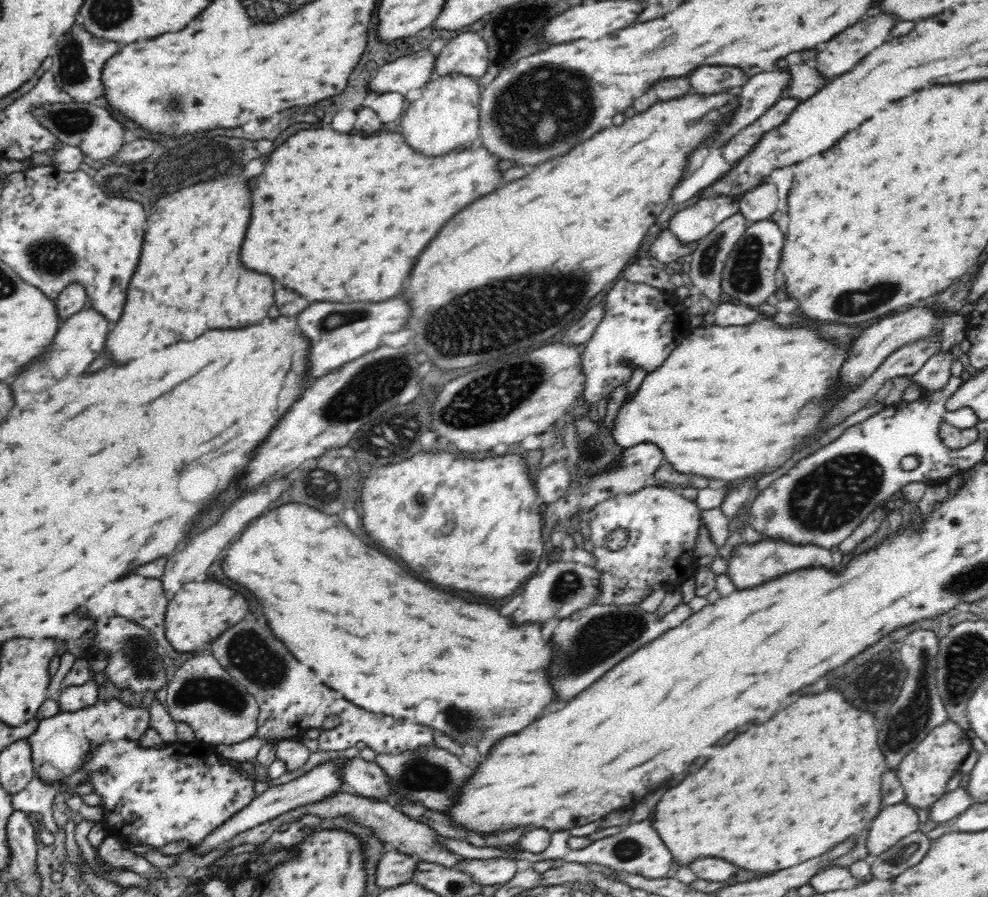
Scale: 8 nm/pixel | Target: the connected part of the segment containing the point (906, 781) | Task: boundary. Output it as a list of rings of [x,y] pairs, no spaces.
[[[946,719],[935,726],[898,764],[896,777],[905,793],[905,803],[912,808],[928,809],[946,794],[947,782],[959,770],[960,763],[972,750],[970,737],[958,723]]]

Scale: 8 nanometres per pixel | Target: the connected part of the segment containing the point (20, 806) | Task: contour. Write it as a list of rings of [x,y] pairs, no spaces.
[[[34,777],[24,790],[12,795],[12,807],[14,811],[26,814],[40,813],[47,829],[56,835],[58,826],[54,821],[53,803],[58,793],[56,787],[46,787],[38,777]]]

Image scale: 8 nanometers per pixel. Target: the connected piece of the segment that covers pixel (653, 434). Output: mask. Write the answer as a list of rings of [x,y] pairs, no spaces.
[[[762,320],[744,326],[714,325],[696,328],[688,333],[688,336],[676,346],[675,350],[672,350],[670,356],[656,370],[646,374],[646,378],[640,382],[636,392],[632,392],[630,396],[625,396],[620,408],[618,408],[618,412],[614,414],[614,424],[610,428],[610,436],[620,448],[632,448],[632,446],[636,446],[640,442],[658,446],[662,450],[662,454],[664,454],[664,460],[668,464],[672,464],[672,468],[680,474],[692,474],[708,480],[726,480],[728,483],[737,478],[759,475],[760,473],[768,474],[783,464],[794,452],[801,449],[803,444],[798,440],[808,438],[809,436],[806,436],[806,434],[816,428],[820,416],[824,414],[822,410],[818,410],[816,400],[822,398],[824,390],[830,386],[830,380],[836,376],[842,360],[850,354],[850,350],[852,350],[851,344],[844,347],[844,349],[838,349],[837,346],[824,344],[810,330],[808,332],[806,330],[784,332],[784,330],[776,328],[776,326],[772,326],[770,322]]]

